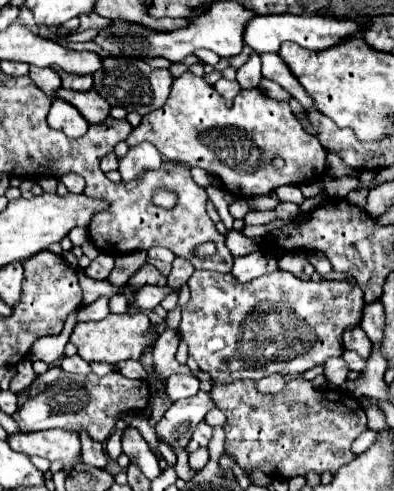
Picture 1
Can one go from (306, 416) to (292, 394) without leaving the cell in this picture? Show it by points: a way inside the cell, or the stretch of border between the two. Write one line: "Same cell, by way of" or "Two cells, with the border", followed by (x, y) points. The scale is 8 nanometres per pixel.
Same cell, by way of (296, 407)

